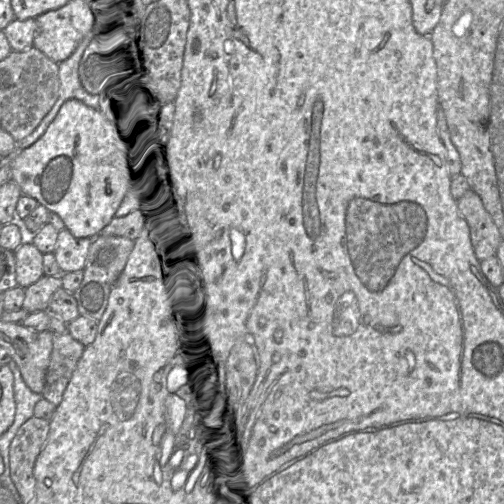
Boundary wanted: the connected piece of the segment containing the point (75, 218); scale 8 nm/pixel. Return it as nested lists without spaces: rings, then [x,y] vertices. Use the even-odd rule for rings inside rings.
[[[70,99],[63,103],[55,119],[50,123],[45,133],[31,146],[16,151],[16,153],[9,159],[9,165],[11,170],[11,179],[14,180],[22,195],[28,195],[36,199],[40,205],[44,205],[49,212],[54,211],[59,214],[65,223],[65,229],[76,238],[95,238],[98,236],[102,229],[110,223],[115,217],[116,211],[121,205],[129,192],[132,183],[132,155],[131,144],[129,138],[129,129],[120,120],[120,118],[114,117],[109,114],[104,107],[96,108],[88,106],[78,99]]]

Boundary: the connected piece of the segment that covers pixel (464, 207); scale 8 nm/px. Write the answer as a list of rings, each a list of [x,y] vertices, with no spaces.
[[[469,189],[457,206],[469,226],[471,245],[479,262],[495,256],[502,237],[480,197]]]

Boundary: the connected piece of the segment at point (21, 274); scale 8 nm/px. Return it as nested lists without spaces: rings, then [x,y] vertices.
[[[28,235],[25,242],[14,253],[17,286],[27,288],[44,275],[44,254],[32,243]]]

